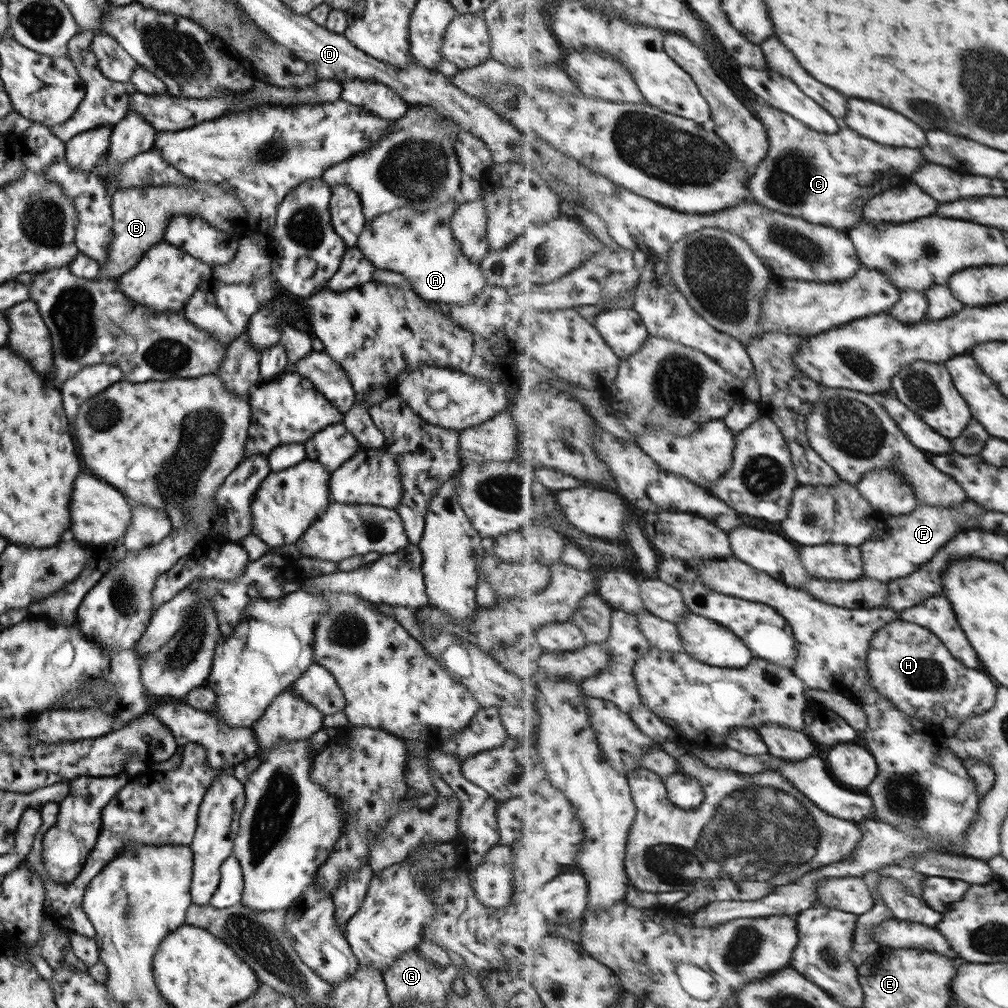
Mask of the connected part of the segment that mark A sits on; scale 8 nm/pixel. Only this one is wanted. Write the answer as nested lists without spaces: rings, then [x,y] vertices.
[[[453,198],[441,207],[415,212],[405,207],[385,208],[379,216],[367,220],[357,237],[356,247],[379,270],[403,275],[412,291],[426,302],[465,306],[482,291],[485,278],[477,262],[471,262],[460,251],[448,222],[459,208]]]

